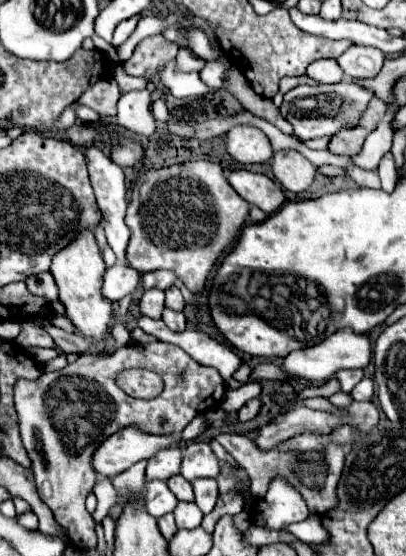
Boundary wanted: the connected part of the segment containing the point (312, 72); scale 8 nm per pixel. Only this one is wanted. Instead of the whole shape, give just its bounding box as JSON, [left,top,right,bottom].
[307,59,343,83]

